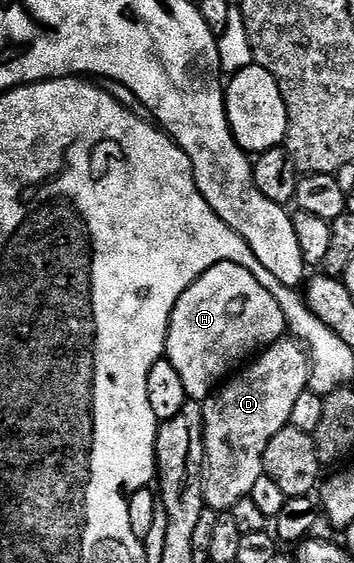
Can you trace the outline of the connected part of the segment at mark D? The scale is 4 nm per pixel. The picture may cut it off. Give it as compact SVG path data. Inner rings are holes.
M295 339L277 340L244 367L241 367L227 382L221 383L202 404L204 410L204 503L216 514L227 513L239 500L251 497L254 482L258 482L258 478L264 475L264 455L270 438L274 438L274 434L289 427L298 397L309 391L308 353L304 345Z

